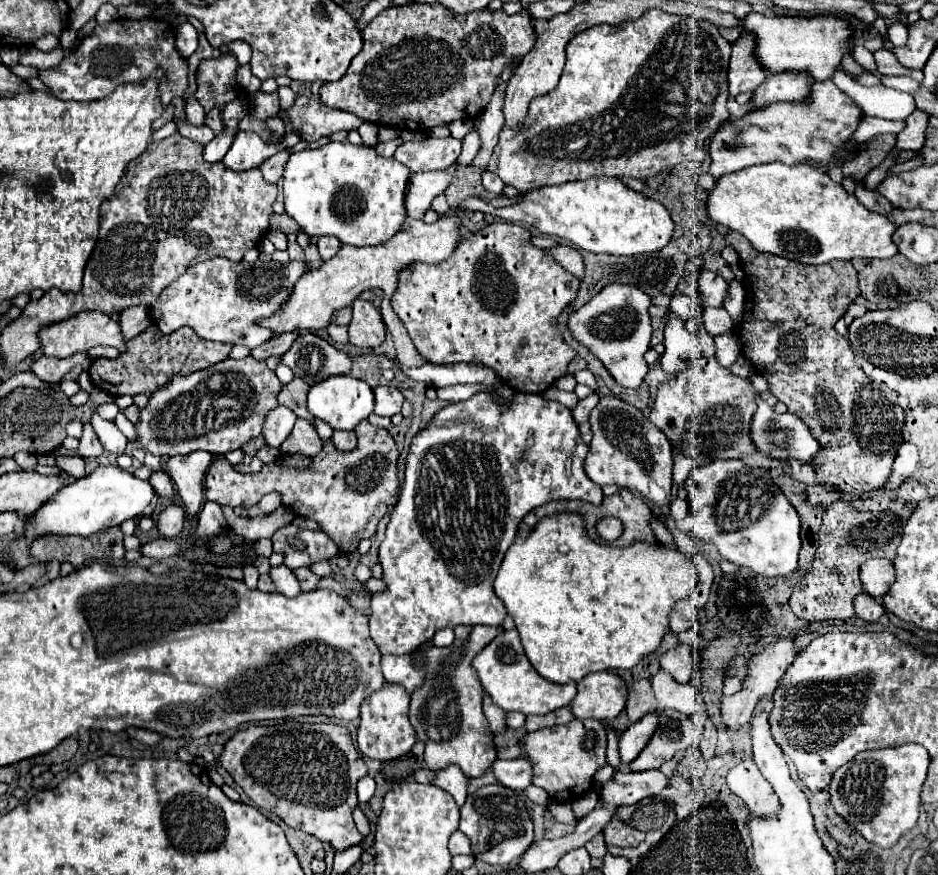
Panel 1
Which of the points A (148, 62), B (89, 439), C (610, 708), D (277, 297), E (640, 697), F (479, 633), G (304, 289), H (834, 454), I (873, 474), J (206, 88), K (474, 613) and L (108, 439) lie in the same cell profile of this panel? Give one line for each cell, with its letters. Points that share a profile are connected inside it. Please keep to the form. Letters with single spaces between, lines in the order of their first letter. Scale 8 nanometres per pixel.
A
B
C
D
E
F
G
H I
J
K
L

